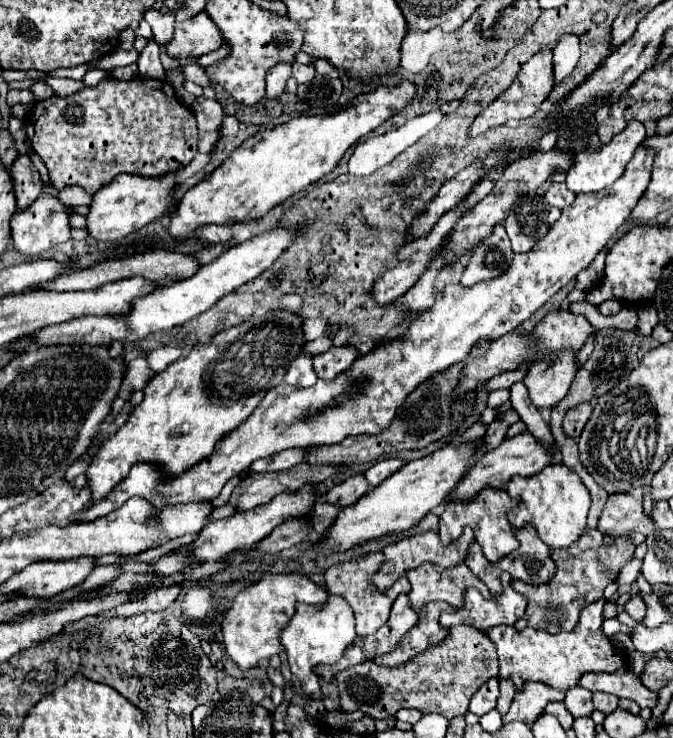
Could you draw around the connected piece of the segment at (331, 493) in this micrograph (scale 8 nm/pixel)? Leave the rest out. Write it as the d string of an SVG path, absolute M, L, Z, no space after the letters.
M358 474L358 476L352 476L352 478L344 480L342 484L334 486L332 490L328 490L326 502L332 502L332 504L338 502L340 506L352 506L362 496L366 496L370 490L372 490L372 486L368 484L366 476L364 474Z

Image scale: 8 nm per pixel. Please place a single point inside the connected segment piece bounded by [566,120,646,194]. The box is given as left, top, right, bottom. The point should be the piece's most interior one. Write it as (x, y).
(594, 168)

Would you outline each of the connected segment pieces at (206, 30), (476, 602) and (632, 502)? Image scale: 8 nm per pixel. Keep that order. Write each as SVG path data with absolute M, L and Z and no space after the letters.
M206 12L196 14L192 20L176 24L174 38L166 46L168 56L172 58L200 58L208 52L218 50L224 44L224 36L214 26L210 16Z
M502 572L500 580L504 586L500 596L482 598L482 594L478 590L468 588L464 592L464 606L460 610L456 610L466 622L476 624L478 630L486 632L492 626L516 624L516 620L520 620L524 616L528 600L522 594L512 590L512 586L510 586L512 576L508 572Z
M642 488L610 494L600 514L598 530L612 538L630 534L634 530L642 530L644 536L648 536L652 532L652 520L642 510Z

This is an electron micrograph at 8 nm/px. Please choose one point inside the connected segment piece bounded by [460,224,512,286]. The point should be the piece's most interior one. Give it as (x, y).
(491, 257)

